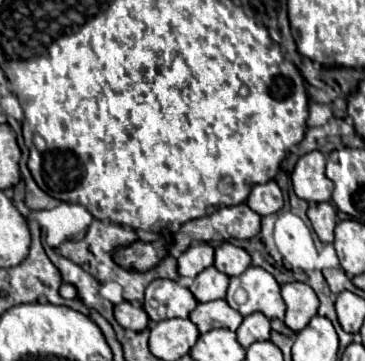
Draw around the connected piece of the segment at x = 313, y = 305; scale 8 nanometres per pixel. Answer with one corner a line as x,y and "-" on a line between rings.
294,281
294,283
282,285
282,297
284,297
284,303
288,307
284,323
294,333
302,331
318,311
318,297
316,297
314,289
306,283

